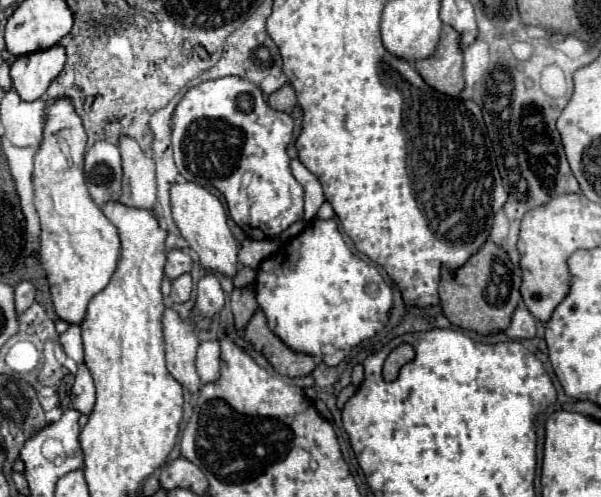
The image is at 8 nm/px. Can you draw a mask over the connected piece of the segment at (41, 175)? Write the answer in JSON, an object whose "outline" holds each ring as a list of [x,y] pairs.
{"outline":[[[59,98],[45,108],[47,124],[43,130],[43,142],[39,152],[35,154],[35,170],[33,170],[33,188],[35,188],[35,208],[41,220],[41,266],[47,274],[51,286],[51,300],[57,316],[67,324],[81,324],[87,312],[89,300],[99,294],[111,280],[117,262],[119,262],[119,236],[117,228],[111,220],[101,212],[101,208],[89,198],[85,176],[83,176],[83,156],[87,134],[83,130],[81,118],[75,114],[69,98]]]}

